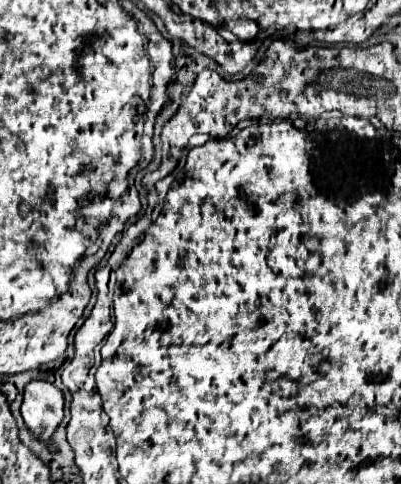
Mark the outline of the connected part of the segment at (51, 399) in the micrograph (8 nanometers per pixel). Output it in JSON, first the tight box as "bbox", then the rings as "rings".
{"bbox":[21,380,63,442],"rings":[[[31,380],[25,386],[21,414],[29,430],[43,442],[63,420],[63,392],[47,380]]]}

